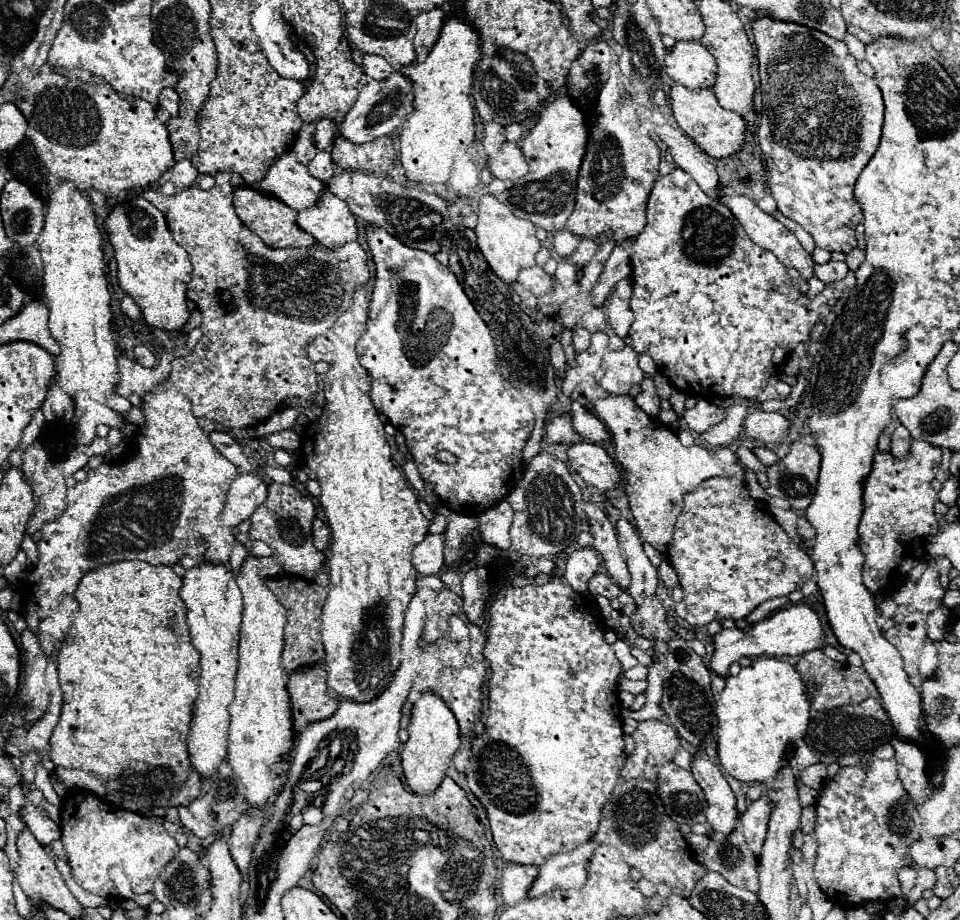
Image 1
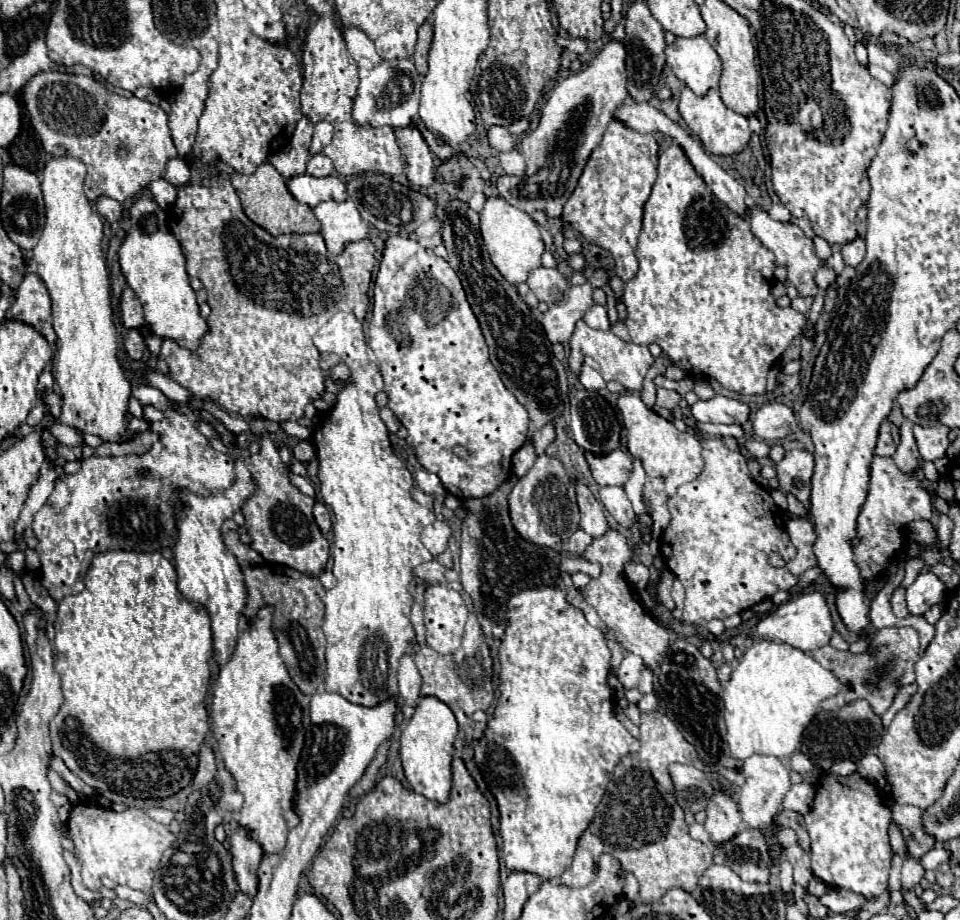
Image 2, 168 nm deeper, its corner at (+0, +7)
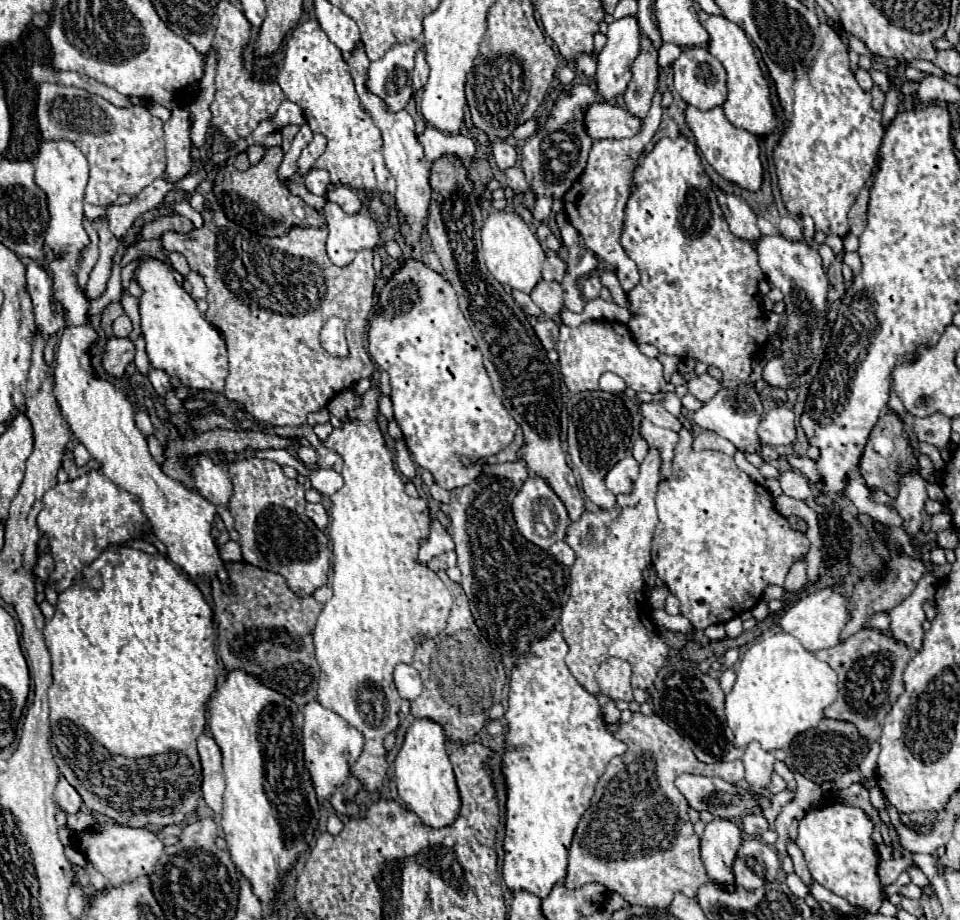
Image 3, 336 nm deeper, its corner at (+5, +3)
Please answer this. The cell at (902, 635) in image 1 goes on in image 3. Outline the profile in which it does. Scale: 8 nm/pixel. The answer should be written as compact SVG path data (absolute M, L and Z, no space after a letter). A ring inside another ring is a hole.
M864 627L862 631L850 635L844 643L816 651L816 657L826 661L838 673L838 699L826 707L824 715L830 719L840 719L854 723L860 737L870 745L880 739L884 717L890 707L896 703L900 693L904 693L902 671L912 659L912 651L906 645L900 645L894 639L884 637L882 633Z

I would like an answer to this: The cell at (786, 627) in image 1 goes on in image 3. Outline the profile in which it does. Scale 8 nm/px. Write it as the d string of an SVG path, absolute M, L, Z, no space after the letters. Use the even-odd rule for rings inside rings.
M824 587L804 599L800 599L796 605L792 605L784 617L780 619L780 627L798 637L800 643L808 649L808 651L820 651L820 649L828 649L840 643L840 631L844 629L844 625L850 619L850 611L848 611L848 599L842 597L834 587Z

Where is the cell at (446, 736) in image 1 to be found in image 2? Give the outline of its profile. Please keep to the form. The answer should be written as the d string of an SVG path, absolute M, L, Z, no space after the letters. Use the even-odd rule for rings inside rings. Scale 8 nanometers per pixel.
M421 697L415 713L401 735L401 763L405 777L411 783L413 791L421 793L433 801L447 801L451 789L451 759L453 759L453 741L457 737L457 721L453 711L439 701L437 697Z

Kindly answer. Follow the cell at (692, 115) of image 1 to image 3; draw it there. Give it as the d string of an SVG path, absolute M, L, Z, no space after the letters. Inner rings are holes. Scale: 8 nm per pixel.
M688 107L686 109L686 123L694 133L698 149L702 151L706 161L716 169L718 175L722 175L730 183L738 185L740 189L760 191L764 169L762 169L762 161L760 161L758 139L752 133L748 133L744 129L736 129L726 119L726 115L720 107L714 107L710 111L700 111L696 107Z

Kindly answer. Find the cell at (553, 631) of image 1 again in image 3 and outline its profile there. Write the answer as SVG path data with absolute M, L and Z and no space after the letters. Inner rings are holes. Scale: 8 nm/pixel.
M556 625L546 639L534 641L530 645L532 657L520 657L516 669L510 677L508 695L508 735L506 735L506 755L504 755L504 775L508 787L506 801L506 837L504 837L504 881L512 891L528 891L540 899L548 897L552 887L566 877L568 849L582 813L590 805L594 787L604 773L612 757L626 751L626 745L606 731L602 709L598 699L588 693L568 671L564 657L568 645L562 637L560 625Z

